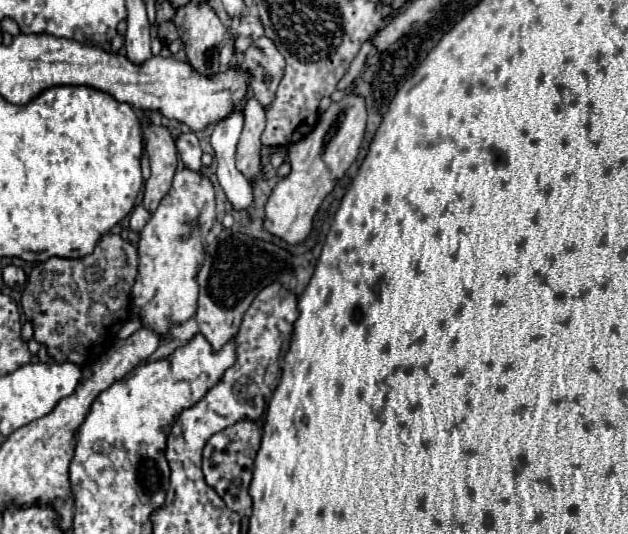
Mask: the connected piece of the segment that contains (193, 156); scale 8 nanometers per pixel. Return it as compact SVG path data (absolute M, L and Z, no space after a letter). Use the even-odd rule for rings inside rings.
M190 132L190 134L182 134L178 140L176 140L176 148L178 148L178 154L182 158L182 162L186 164L188 170L192 172L202 172L202 150L200 150L200 144L198 144L198 138Z

